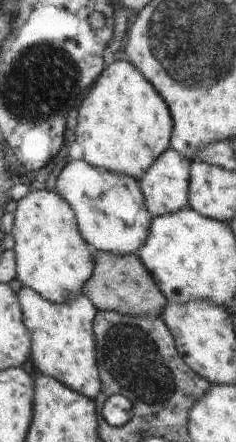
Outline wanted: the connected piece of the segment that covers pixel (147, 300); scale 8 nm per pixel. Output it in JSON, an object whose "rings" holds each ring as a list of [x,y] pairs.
{"rings":[[[91,249],[95,260],[94,274],[85,286],[84,295],[100,311],[115,311],[124,315],[161,317],[168,300],[149,274],[137,254],[114,255]]]}

